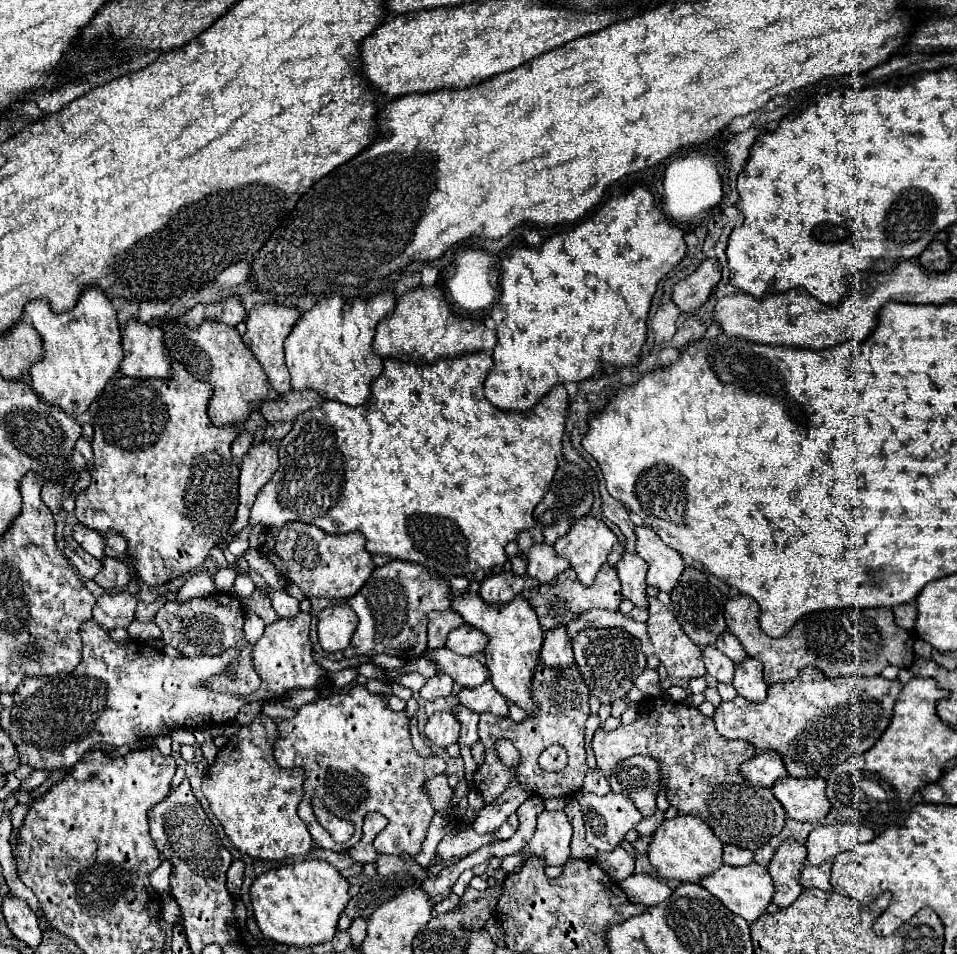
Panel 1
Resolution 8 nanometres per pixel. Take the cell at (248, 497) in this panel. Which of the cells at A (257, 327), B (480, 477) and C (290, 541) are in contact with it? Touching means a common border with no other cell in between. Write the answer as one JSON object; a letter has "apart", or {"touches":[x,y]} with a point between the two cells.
{"A":"apart","B":{"touches":[270,478]},"C":"apart"}

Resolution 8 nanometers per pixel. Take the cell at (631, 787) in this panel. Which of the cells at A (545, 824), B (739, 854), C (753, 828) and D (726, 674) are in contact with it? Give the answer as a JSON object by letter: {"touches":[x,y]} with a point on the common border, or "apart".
{"A":"apart","B":"apart","C":{"touches":[637,755]},"D":"apart"}

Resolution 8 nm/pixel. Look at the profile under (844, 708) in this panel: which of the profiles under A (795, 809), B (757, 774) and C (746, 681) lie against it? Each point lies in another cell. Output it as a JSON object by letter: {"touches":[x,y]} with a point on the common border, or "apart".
{"A":{"touches":[806,777]},"B":{"touches":[780,755]},"C":{"touches":[755,701]}}

